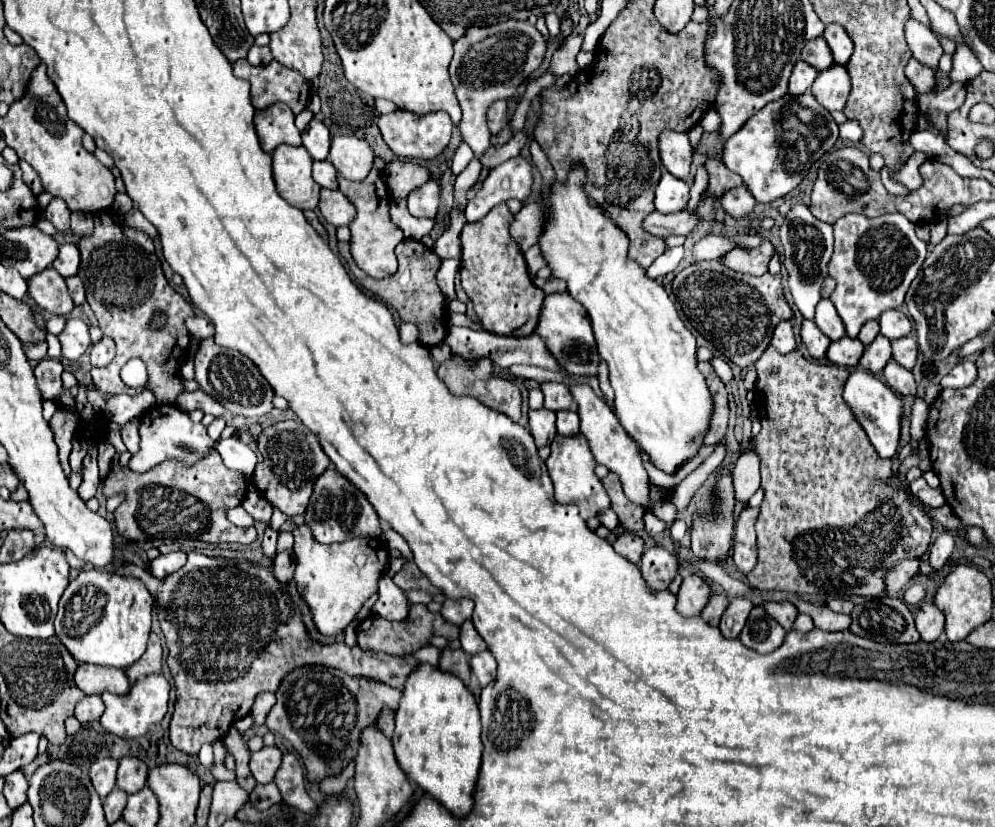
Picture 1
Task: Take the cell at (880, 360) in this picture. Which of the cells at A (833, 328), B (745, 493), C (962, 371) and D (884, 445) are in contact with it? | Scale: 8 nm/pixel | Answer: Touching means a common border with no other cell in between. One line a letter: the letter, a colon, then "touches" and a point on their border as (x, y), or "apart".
A: apart
B: apart
C: apart
D: touches (866, 370)

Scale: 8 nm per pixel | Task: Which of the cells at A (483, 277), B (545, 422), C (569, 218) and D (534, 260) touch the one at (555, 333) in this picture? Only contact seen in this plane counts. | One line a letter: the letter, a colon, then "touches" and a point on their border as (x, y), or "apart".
A: touches (539, 313)
B: apart
C: touches (589, 321)
D: apart

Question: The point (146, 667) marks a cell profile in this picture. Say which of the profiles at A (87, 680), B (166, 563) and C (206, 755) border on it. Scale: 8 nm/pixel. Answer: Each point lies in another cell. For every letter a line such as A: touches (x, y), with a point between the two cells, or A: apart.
A: touches (127, 676)
B: apart
C: apart

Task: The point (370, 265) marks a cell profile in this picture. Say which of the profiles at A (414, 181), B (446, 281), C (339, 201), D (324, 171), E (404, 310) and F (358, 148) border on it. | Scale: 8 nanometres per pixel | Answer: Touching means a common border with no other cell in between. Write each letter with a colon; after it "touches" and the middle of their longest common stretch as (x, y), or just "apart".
A: touches (386, 185)
B: apart
C: touches (351, 203)
D: touches (337, 181)
E: touches (396, 262)
F: touches (355, 180)

